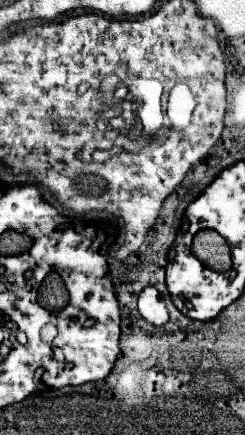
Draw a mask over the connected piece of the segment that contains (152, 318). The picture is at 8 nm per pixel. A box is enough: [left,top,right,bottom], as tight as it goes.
[138,286,168,326]

